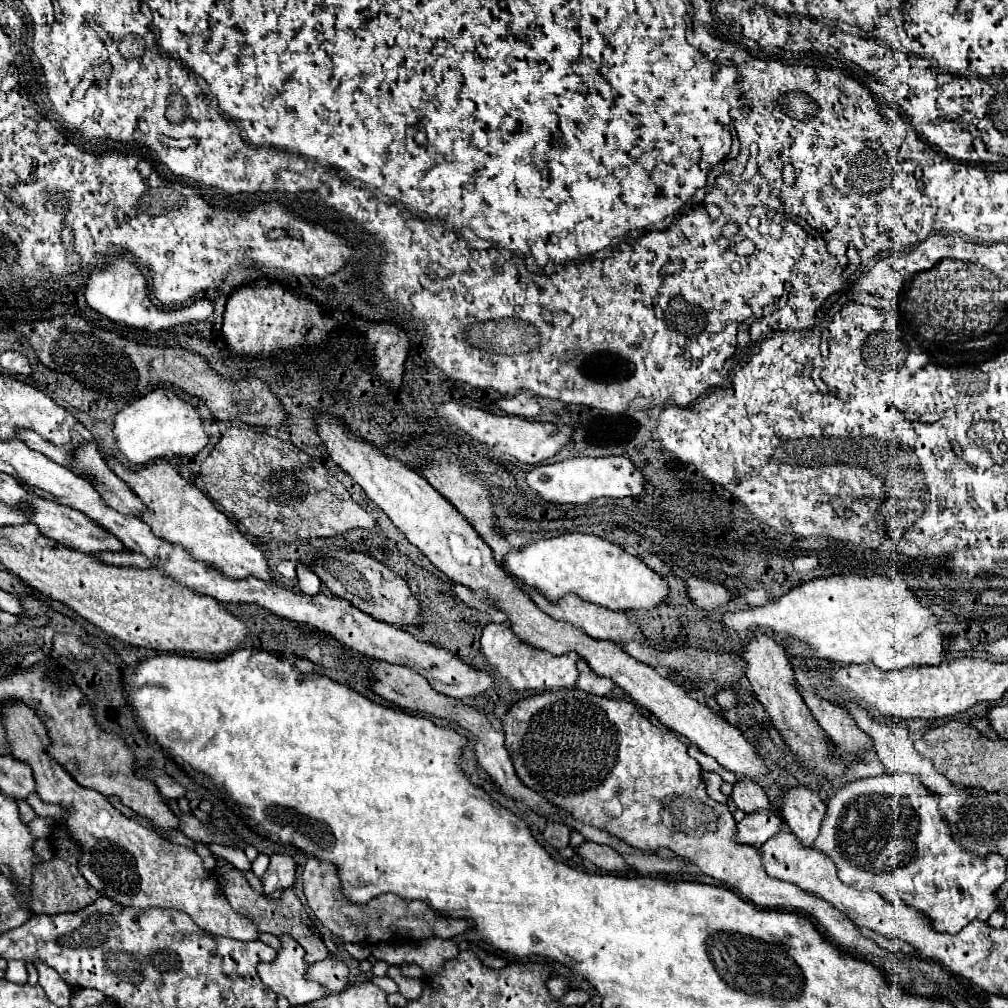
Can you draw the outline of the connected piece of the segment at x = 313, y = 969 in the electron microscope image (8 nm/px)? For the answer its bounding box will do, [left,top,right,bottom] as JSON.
[308,956,348,994]

